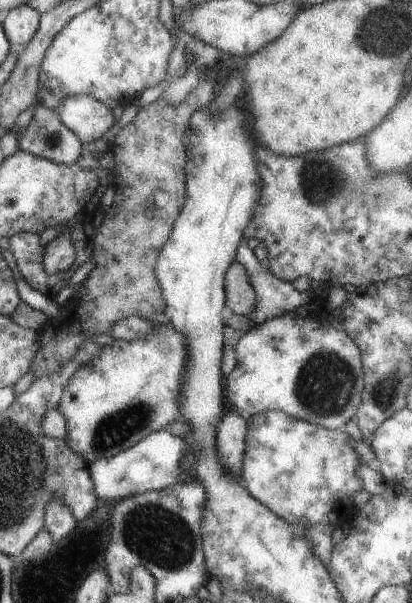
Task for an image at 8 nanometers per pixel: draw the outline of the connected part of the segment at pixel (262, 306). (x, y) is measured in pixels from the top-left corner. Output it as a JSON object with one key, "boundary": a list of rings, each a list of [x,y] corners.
{"boundary":[[[244,239],[240,242],[237,249],[237,254],[235,259],[241,264],[244,264],[246,271],[249,273],[249,280],[255,291],[255,304],[254,309],[249,313],[250,321],[256,324],[265,322],[266,320],[275,318],[276,316],[284,315],[285,313],[293,312],[296,308],[300,306],[305,306],[306,303],[310,303],[313,297],[324,296],[326,293],[322,294],[319,290],[308,289],[304,291],[298,291],[292,282],[282,281],[278,279],[274,274],[268,271],[267,266],[263,265],[259,259],[255,256],[255,253],[247,244],[248,239]]]}

